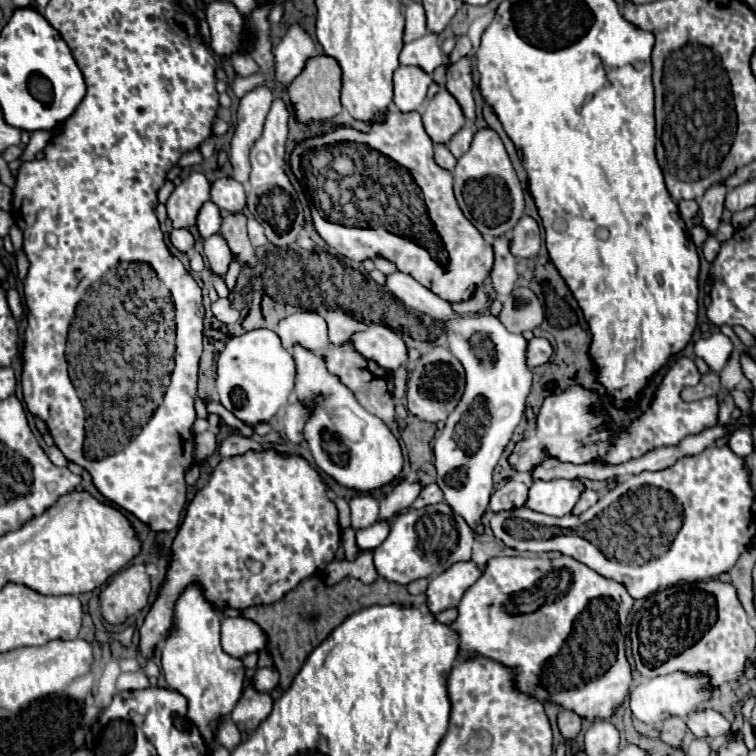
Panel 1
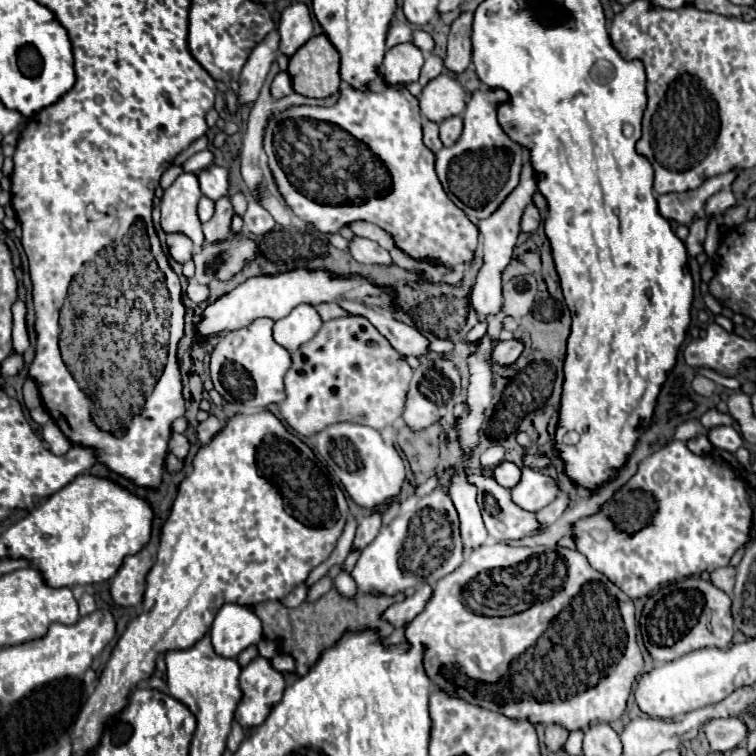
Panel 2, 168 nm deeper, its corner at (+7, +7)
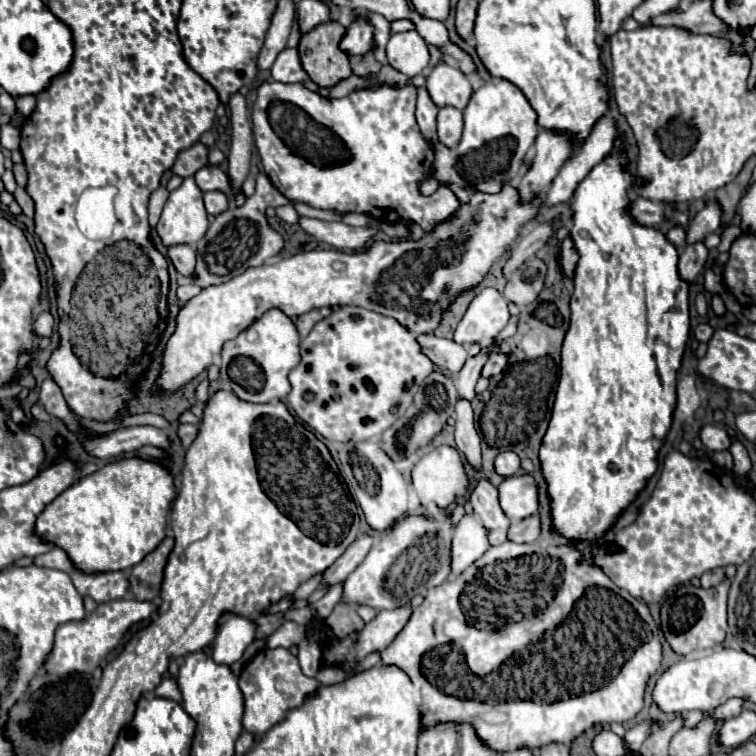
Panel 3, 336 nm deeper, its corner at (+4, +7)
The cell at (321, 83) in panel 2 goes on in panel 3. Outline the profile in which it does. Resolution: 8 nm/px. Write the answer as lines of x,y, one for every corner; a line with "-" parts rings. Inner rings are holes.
323,22
301,36
299,56
309,78
319,86
335,86
351,74
349,54
339,48
347,28
339,22

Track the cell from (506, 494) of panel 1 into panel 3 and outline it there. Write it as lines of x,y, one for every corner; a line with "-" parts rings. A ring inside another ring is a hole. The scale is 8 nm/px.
511,450
499,452
495,458
495,472
501,476
513,476
519,470
519,456

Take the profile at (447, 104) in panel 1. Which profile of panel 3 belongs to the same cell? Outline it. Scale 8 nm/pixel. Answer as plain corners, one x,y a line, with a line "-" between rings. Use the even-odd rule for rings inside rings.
439,62
433,68
433,72
427,78
427,90
437,106
455,106
459,110
467,106
473,94
467,76
447,62

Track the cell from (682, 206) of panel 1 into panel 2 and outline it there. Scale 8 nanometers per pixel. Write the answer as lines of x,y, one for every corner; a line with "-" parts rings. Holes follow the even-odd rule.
732,170
728,174
718,174
714,178
708,178
700,188
686,190
680,194
662,194
658,196
658,208
660,214
668,220
674,220
676,224
688,224
694,220
694,216
704,212
706,200
722,190
724,186
730,186
738,176
738,170

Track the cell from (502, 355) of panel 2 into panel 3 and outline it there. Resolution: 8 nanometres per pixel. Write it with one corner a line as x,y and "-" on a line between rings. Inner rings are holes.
495,350
491,354
491,358
489,358
489,362
483,366
481,376
483,378
491,378
495,374
501,374
505,370
505,366
507,366
507,356
505,354
499,354
499,350

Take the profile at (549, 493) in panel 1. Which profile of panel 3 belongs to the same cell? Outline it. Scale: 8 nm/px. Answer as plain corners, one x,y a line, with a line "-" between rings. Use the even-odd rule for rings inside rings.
531,474
503,478
503,482
499,484
497,492
499,492
501,510
513,522
535,514
537,508
539,508
537,484
535,484

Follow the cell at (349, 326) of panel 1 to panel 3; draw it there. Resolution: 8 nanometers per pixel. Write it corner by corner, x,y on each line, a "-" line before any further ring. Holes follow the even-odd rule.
317,308
317,310
311,310
311,312
307,312
307,314
297,316
295,324
297,324
297,328
299,328
301,338
305,338
305,336
311,332
311,328
313,328
319,320
323,320
325,316
329,316
329,314
331,314
329,308

